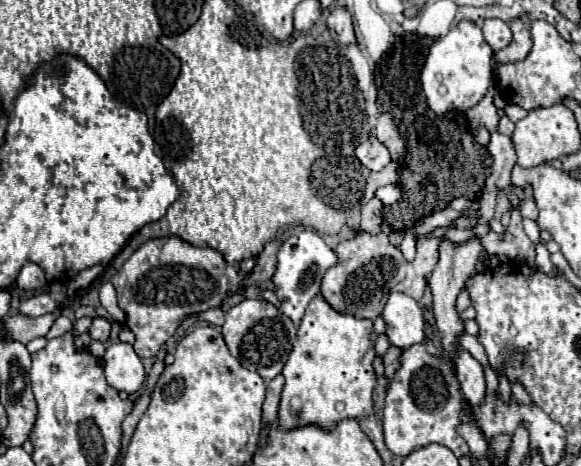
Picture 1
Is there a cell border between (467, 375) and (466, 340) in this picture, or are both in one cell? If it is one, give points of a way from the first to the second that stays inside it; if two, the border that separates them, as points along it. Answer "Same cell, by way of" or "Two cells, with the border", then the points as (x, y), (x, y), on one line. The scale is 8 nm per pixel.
Two cells, with the border (462, 349), (467, 350), (484, 367)

